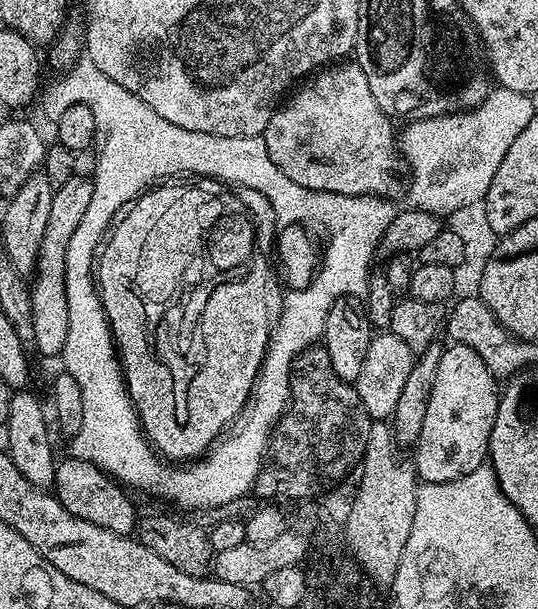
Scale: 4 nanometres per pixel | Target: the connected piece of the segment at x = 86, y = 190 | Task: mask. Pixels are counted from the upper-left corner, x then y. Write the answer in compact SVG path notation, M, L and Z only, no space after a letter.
M83 174L71 176L52 194L50 222L46 224L46 234L42 238L42 246L36 259L34 279L30 284L34 332L37 338L35 349L40 350L44 356L59 357L66 346L66 333L70 331L70 310L66 302L66 245L70 243L70 237L74 235L79 220L86 215L93 194L91 179Z

